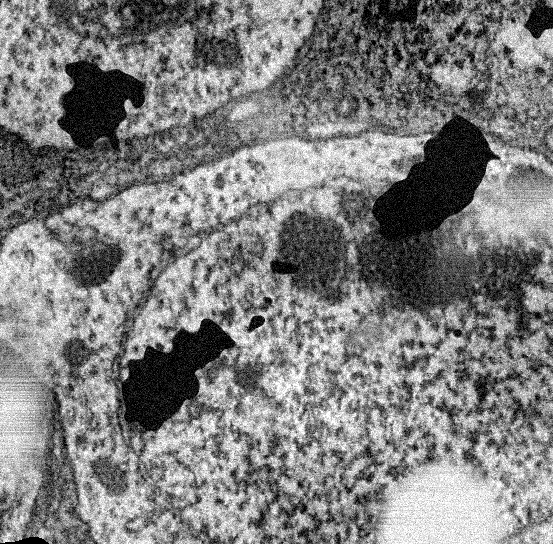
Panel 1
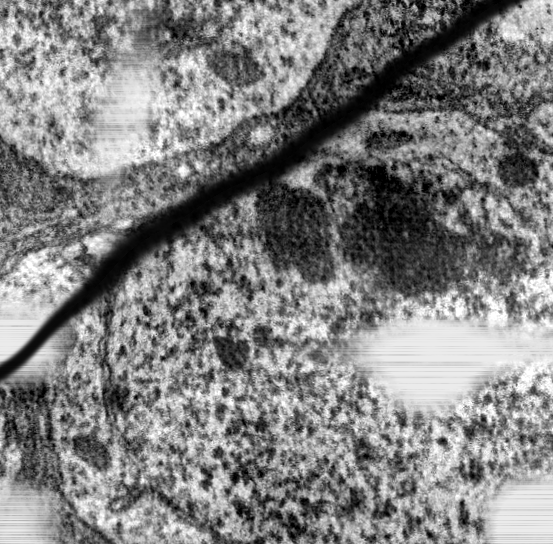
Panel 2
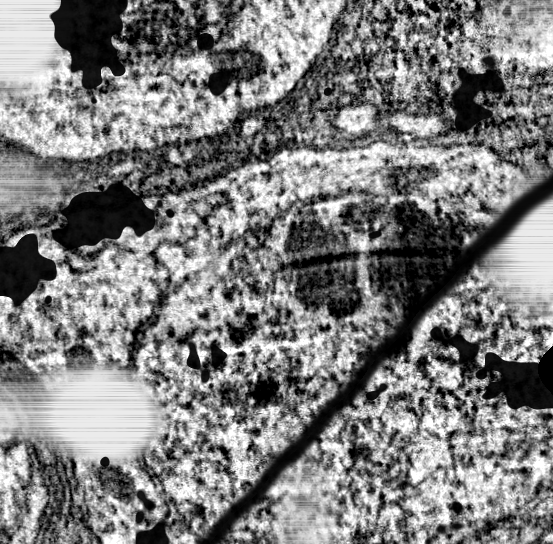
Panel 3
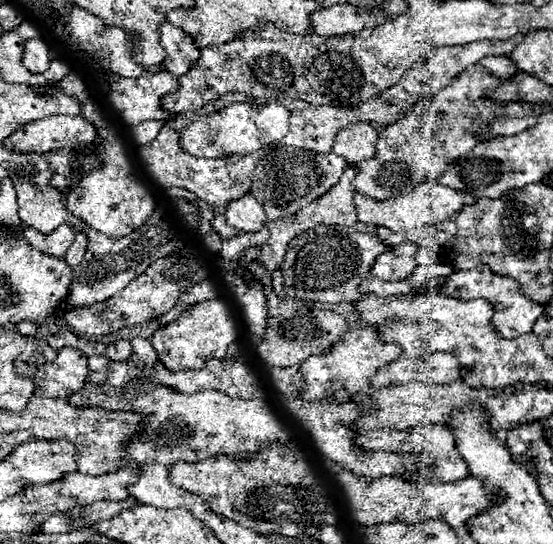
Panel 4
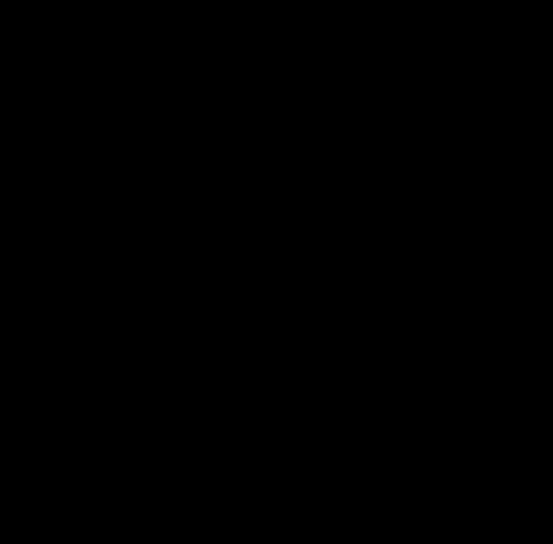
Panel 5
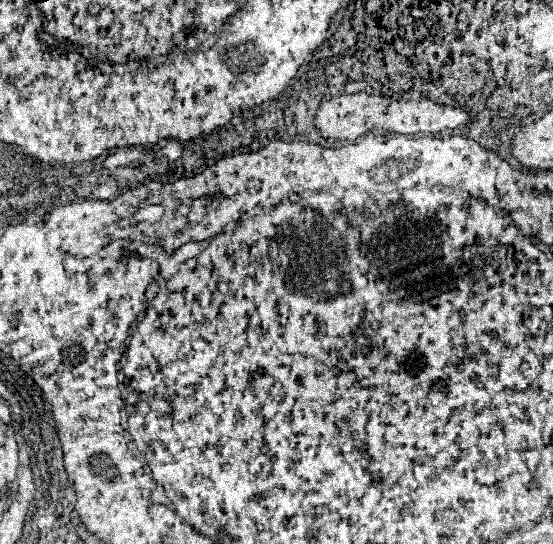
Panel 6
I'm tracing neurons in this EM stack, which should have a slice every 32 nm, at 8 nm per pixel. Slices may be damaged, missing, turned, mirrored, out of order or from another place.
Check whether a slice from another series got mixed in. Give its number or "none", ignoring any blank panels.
4

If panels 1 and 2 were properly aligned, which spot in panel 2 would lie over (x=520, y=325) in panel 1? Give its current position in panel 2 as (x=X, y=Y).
(x=512, y=314)

